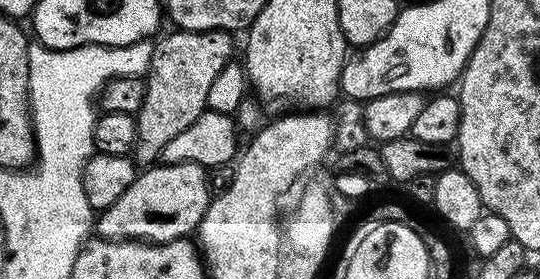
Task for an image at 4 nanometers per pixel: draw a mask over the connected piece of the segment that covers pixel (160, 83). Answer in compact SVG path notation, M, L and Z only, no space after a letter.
M225 29L213 31L171 31L168 37L160 36L154 42L151 50L151 65L145 74L147 86L145 87L145 99L141 103L139 112L135 114L137 123L137 139L133 150L133 157L140 166L150 167L160 160L165 147L176 135L181 135L193 119L208 112L207 100L209 99L209 87L213 87L217 75L232 60L231 52L235 45L231 42L232 34Z

